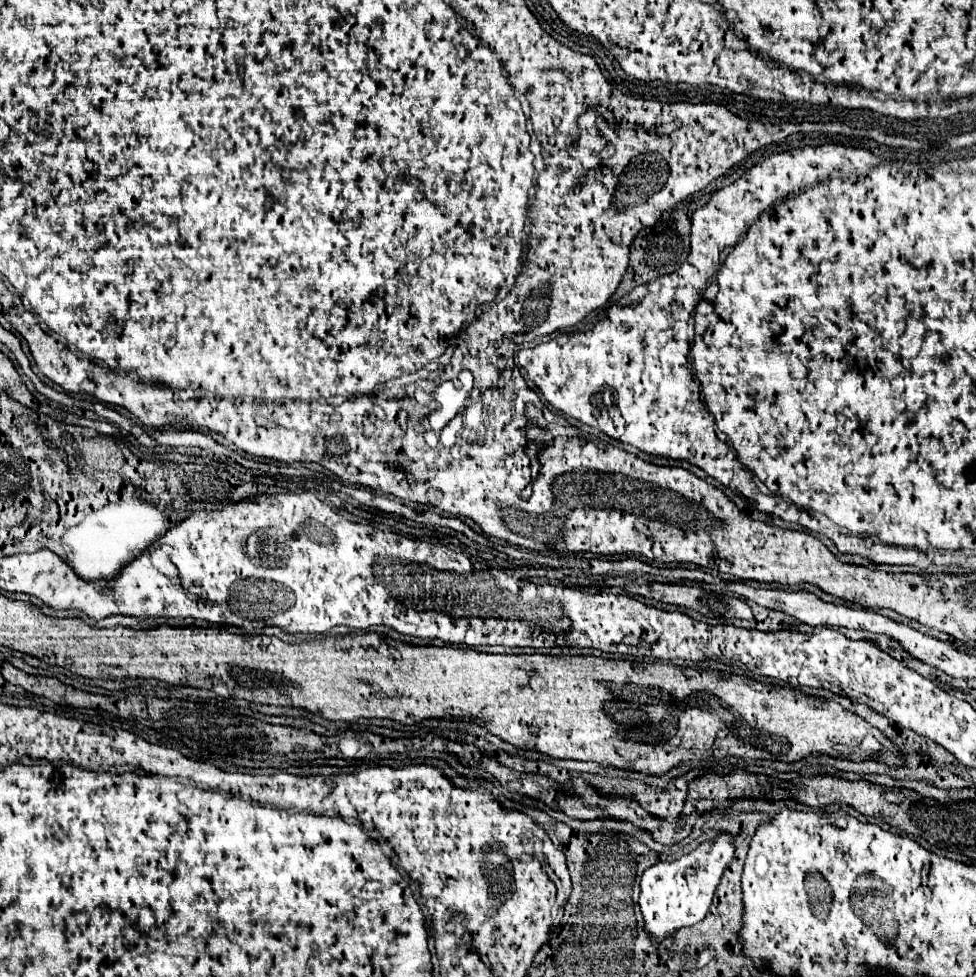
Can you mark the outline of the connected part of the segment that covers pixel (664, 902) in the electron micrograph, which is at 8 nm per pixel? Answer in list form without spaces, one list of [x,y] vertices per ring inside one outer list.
[[[718,831],[712,841],[700,843],[692,853],[682,855],[674,861],[660,861],[648,867],[640,879],[640,911],[644,915],[646,931],[652,935],[654,943],[660,943],[666,935],[674,933],[684,925],[694,925],[702,921],[710,909],[716,887],[720,885],[722,873],[734,859],[734,839],[732,833]]]

